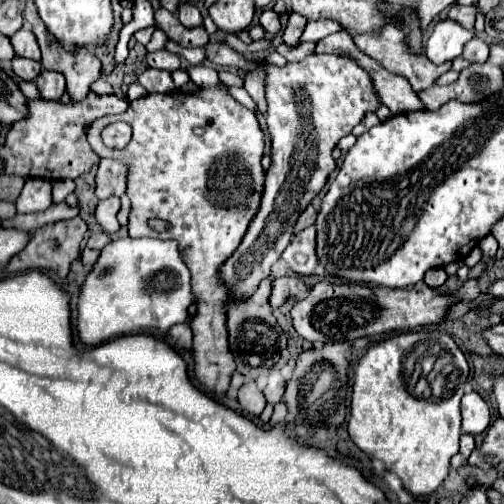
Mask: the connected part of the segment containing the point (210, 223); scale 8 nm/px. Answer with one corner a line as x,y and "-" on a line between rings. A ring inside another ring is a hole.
220,87
198,89
196,93
150,93
130,101
128,111
122,115
106,115
96,119
88,129
88,143
100,157
122,161
128,169
126,195
132,203
128,221
130,237
156,237
178,241
178,251
182,253
182,259
192,273
192,293
196,297
196,317
190,323
194,333
194,377
204,389
212,391
218,397
224,397
230,387
230,379
236,365
228,347
226,333
224,303
228,299
228,293
218,281
218,267
222,265
222,261
226,261
226,257
230,257
230,253
234,253
238,241
242,241
242,233
246,233
246,225
250,223
250,217
254,217
262,193
264,169
260,165
260,159
264,153
264,135
260,131
254,111
246,109
-
114,119
126,121
132,127
132,141
124,149
108,149
100,139
102,129
-
154,217
168,221
170,229
166,233
154,233
148,227
148,219

